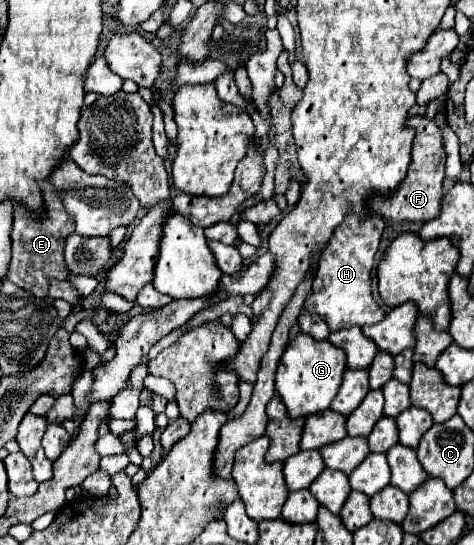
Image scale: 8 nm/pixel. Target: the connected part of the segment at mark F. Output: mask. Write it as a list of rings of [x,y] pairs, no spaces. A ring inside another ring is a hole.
[[[424,115],[412,117],[410,127],[416,127],[416,139],[412,145],[412,163],[408,169],[408,175],[404,183],[398,187],[398,191],[390,197],[374,197],[370,199],[370,209],[392,219],[392,221],[430,221],[440,213],[442,207],[442,181],[444,181],[444,169],[446,169],[446,153],[444,153],[444,141],[442,141],[442,127],[436,123],[436,119],[428,119]]]

